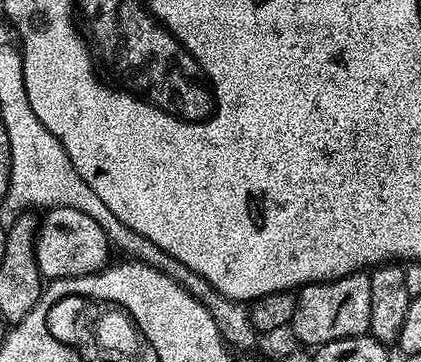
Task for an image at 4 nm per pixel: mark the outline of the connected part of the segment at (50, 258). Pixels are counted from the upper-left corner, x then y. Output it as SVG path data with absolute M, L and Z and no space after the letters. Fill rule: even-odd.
M52 207L44 215L47 216L45 216L44 219L40 218L38 220L37 230L35 232L35 260L37 261L37 269L43 274L44 280L65 279L72 275L97 275L104 267L108 266L110 259L107 258L110 257L111 253L113 254L113 246L110 240L107 239L104 230L102 230L100 225L97 225L88 214L78 212L76 209L71 208Z

